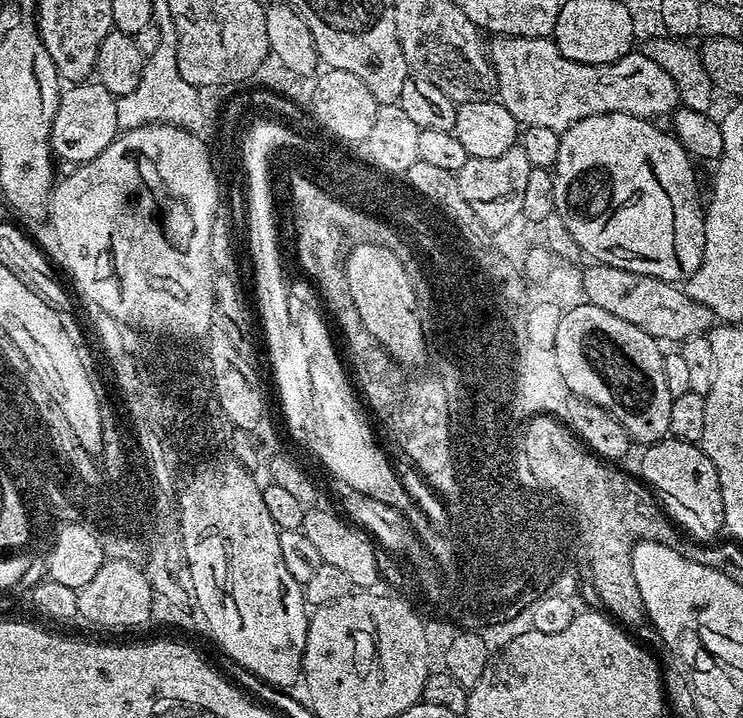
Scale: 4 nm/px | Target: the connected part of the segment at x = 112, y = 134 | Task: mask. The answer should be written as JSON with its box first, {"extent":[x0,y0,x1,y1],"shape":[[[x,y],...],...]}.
{"extent":[52,82,121,165],"shape":[[[85,82],[65,87],[60,93],[58,110],[54,114],[52,123],[53,157],[57,161],[67,160],[78,165],[90,162],[114,142],[121,131],[118,124],[117,97],[106,90],[99,82]]]}

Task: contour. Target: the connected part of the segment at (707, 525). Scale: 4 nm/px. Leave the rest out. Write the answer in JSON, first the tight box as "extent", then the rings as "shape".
{"extent":[638,438,725,541],"shape":[[[665,438],[656,441],[654,444],[647,445],[643,452],[644,457],[640,460],[638,476],[659,497],[658,503],[660,507],[693,540],[715,541],[719,537],[716,535],[725,531],[722,486],[718,482],[718,470],[714,470],[714,462],[710,462],[710,458],[704,453],[704,449],[699,444]]]}

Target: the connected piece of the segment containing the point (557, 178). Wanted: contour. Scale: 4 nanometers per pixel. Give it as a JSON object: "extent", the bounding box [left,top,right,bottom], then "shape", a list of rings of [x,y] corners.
{"extent":[552,114,706,282],"shape":[[[594,114],[590,118],[582,118],[578,122],[574,122],[574,126],[570,126],[565,132],[560,133],[560,141],[558,142],[558,162],[555,169],[552,172],[554,178],[554,206],[555,212],[558,213],[563,222],[566,224],[567,230],[570,230],[570,234],[574,236],[575,242],[581,248],[585,257],[593,256],[591,259],[598,264],[608,264],[611,268],[621,268],[627,272],[633,272],[634,274],[642,274],[643,276],[653,276],[659,280],[670,280],[673,282],[687,282],[690,277],[698,270],[698,266],[702,262],[702,254],[704,253],[704,243],[706,242],[706,234],[704,233],[704,213],[706,211],[705,205],[702,203],[702,196],[700,200],[700,188],[696,185],[696,172],[692,169],[694,165],[693,157],[689,156],[687,150],[678,143],[676,137],[672,135],[671,131],[665,130],[664,132],[660,128],[655,128],[655,123],[652,120],[643,120],[637,116],[631,116],[630,114]]]}

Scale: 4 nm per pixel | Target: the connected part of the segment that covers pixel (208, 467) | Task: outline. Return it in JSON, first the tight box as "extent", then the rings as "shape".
{"extent":[178,459,309,690],"shape":[[[201,459],[196,465],[194,478],[188,480],[178,492],[180,500],[180,516],[178,515],[178,525],[180,528],[181,546],[184,548],[184,562],[188,567],[190,578],[192,579],[192,595],[194,604],[201,614],[205,616],[208,623],[209,637],[216,639],[216,644],[225,653],[227,659],[236,664],[240,664],[246,670],[250,670],[258,678],[262,678],[267,684],[272,684],[281,690],[291,689],[292,683],[299,681],[302,676],[302,665],[304,662],[304,647],[306,646],[306,630],[308,629],[309,609],[306,607],[303,587],[286,570],[286,561],[282,558],[282,549],[278,546],[280,529],[277,528],[274,518],[270,518],[266,511],[266,502],[261,485],[256,485],[256,480],[252,477],[253,473],[239,463],[234,461],[232,464],[215,464],[214,461]]]}

